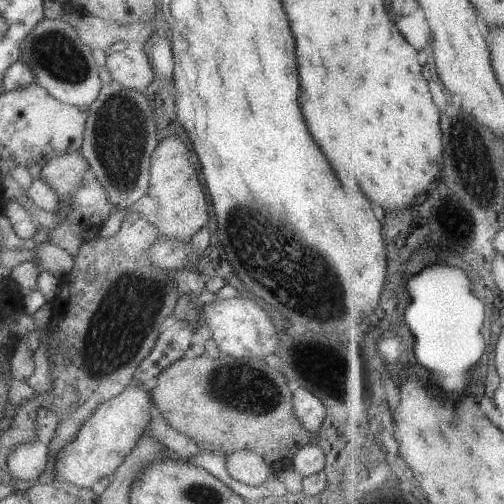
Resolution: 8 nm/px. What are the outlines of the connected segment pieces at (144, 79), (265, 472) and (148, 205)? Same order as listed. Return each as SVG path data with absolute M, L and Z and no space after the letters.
M124 45L107 51L106 68L117 84L138 91L147 88L156 72L140 45Z
M249 449L232 452L225 458L225 468L233 480L259 488L271 471L267 465L261 456Z
M159 138L157 148L153 150L150 158L149 188L129 208L141 214L159 235L181 242L189 242L195 232L207 225L207 202L199 188L195 170L191 168L189 160L185 160L185 152L187 146L179 138Z

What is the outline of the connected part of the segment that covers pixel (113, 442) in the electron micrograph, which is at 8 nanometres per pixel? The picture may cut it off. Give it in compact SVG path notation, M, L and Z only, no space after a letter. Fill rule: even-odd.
M133 384L127 386L121 394L117 394L113 398L102 402L91 413L91 416L87 417L87 420L79 427L75 438L69 442L69 444L62 446L55 456L55 473L52 475L52 479L55 481L69 482L79 488L97 489L97 482L101 479L109 477L115 472L115 469L123 458L129 454L129 451L135 446L135 442L141 438L141 434L145 431L151 421L151 408L154 404L151 402L149 394L150 387L143 388L141 384Z

